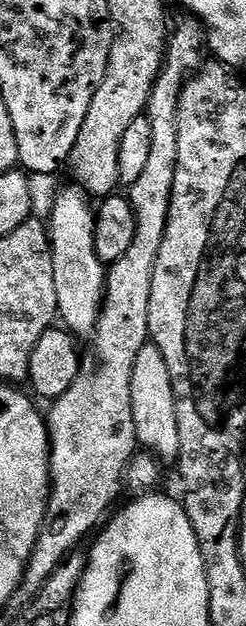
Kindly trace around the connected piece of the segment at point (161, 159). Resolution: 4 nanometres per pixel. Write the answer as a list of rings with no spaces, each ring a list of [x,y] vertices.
[[[184,17],[177,23],[177,28],[172,28],[169,36],[169,42],[165,48],[165,64],[161,66],[159,77],[153,86],[153,92],[149,98],[149,106],[147,114],[151,121],[151,154],[149,164],[145,168],[145,172],[139,176],[139,181],[135,181],[135,185],[128,188],[127,198],[129,204],[135,209],[135,241],[131,241],[131,249],[127,249],[127,253],[119,261],[115,261],[108,268],[105,276],[105,300],[101,302],[101,315],[97,319],[97,327],[93,330],[91,342],[93,342],[93,359],[86,358],[81,364],[81,375],[75,381],[75,385],[71,385],[71,389],[67,389],[67,393],[63,393],[63,397],[52,400],[50,411],[47,411],[47,426],[49,428],[49,504],[45,510],[45,520],[41,526],[39,537],[35,541],[35,549],[31,553],[29,563],[25,566],[25,575],[21,579],[21,587],[18,589],[16,598],[18,600],[31,601],[43,589],[43,585],[51,573],[55,573],[55,569],[59,569],[59,565],[65,560],[69,554],[78,550],[82,546],[81,542],[92,536],[94,532],[102,526],[103,520],[106,518],[105,510],[112,505],[117,499],[117,494],[120,493],[121,487],[123,491],[123,484],[125,483],[125,470],[129,468],[129,463],[134,455],[138,454],[139,444],[137,442],[137,434],[135,433],[135,421],[131,413],[131,373],[135,369],[135,357],[139,357],[139,349],[143,349],[145,343],[150,342],[149,338],[149,322],[147,321],[147,309],[151,301],[151,277],[155,269],[155,261],[159,257],[159,245],[163,245],[163,233],[167,229],[167,217],[169,216],[169,202],[171,201],[171,189],[175,185],[175,165],[177,164],[177,110],[179,109],[179,101],[181,100],[181,91],[185,88],[188,80],[192,79],[203,66],[203,58],[201,54],[207,51],[207,31],[200,19],[196,17]]]

